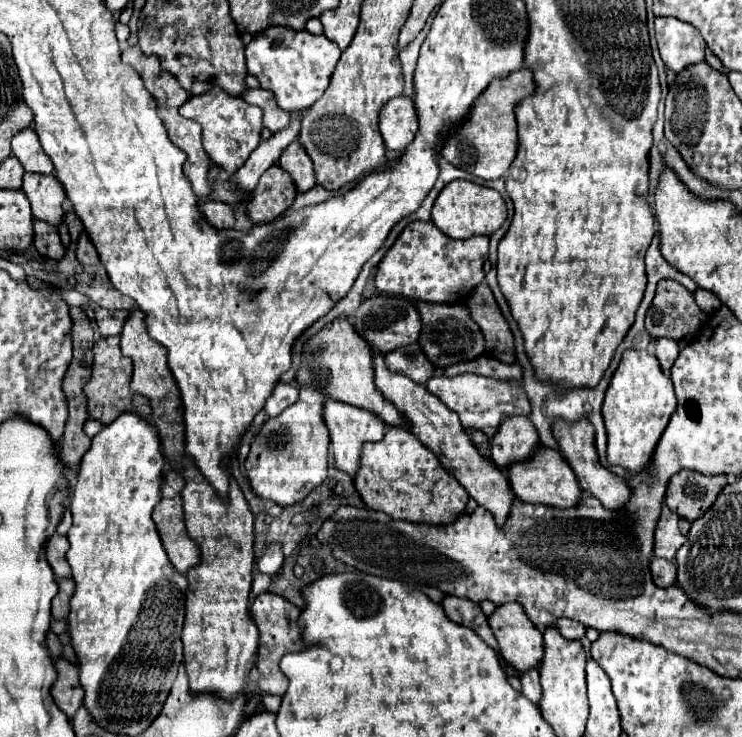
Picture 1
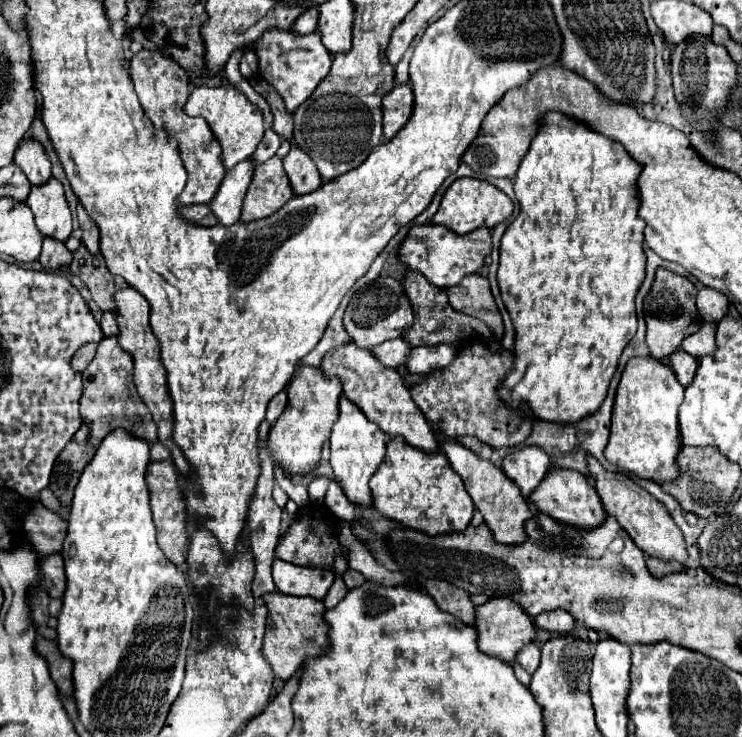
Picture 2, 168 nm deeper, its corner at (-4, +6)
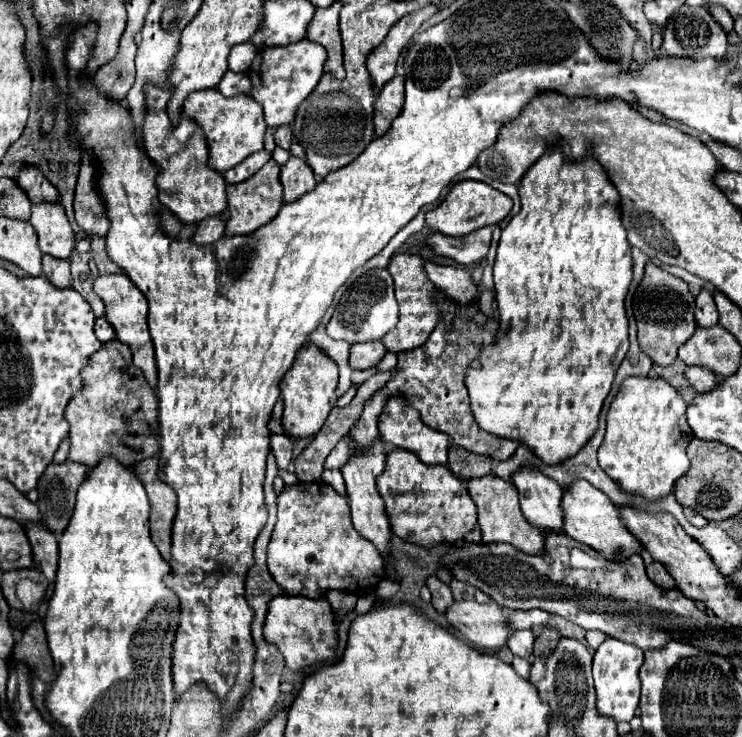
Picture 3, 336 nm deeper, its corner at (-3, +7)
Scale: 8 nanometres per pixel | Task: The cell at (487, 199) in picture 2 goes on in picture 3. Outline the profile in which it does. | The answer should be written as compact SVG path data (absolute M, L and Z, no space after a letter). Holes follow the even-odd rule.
M461 180L457 182L451 192L447 194L447 198L431 212L427 212L427 226L435 232L447 234L447 236L465 236L477 228L483 226L493 226L499 224L513 208L513 202L509 196L505 196L503 192L491 188L485 182L477 182L477 180Z

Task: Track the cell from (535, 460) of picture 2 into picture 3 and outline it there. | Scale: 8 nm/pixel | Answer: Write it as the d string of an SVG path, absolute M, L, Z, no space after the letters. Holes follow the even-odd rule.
M535 466L519 468L511 480L519 490L521 510L525 518L543 532L545 528L561 530L563 512L559 508L559 500L563 496L563 490L555 480L545 476Z

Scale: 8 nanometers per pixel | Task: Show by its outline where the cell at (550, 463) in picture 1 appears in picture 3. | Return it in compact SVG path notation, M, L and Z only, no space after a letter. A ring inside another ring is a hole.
M575 480L569 488L565 488L561 498L561 510L563 510L563 532L573 540L587 544L595 552L603 554L607 560L625 560L627 556L641 552L641 544L621 522L617 506L613 506L613 502L601 490L593 488L589 482Z

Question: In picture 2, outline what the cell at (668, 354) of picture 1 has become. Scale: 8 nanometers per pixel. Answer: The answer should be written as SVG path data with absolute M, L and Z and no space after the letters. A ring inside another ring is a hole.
M682 349L676 351L676 353L672 353L670 359L672 359L672 369L674 369L678 381L680 381L682 385L690 383L690 381L694 379L694 371L698 369L698 359L696 359L696 357L690 357L690 355L688 355L686 351L682 351Z

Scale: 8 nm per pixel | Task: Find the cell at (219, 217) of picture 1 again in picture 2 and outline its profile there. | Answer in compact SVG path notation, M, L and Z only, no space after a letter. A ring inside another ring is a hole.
M178 205L178 213L180 213L182 219L186 219L194 225L212 227L212 225L218 223L208 205Z

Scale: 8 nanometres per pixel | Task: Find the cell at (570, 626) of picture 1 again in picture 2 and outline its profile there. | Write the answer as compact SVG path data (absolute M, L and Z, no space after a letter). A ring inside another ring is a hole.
M562 609L542 613L538 617L532 617L532 621L534 621L536 629L544 629L544 631L550 631L550 633L560 633L560 635L566 635L574 627L574 617L566 611L562 611Z

